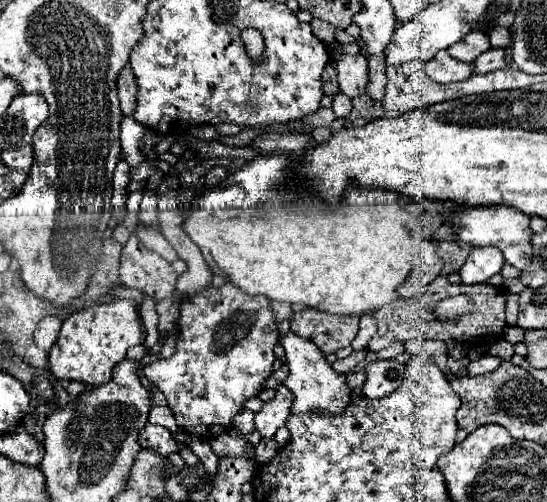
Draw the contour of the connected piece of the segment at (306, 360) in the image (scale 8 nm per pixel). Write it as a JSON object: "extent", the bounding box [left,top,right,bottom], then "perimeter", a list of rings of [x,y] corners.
{"extent":[278,332,350,412],"perimeter":[[[292,332],[278,334],[278,342],[286,350],[286,362],[290,368],[290,378],[286,378],[284,384],[296,396],[292,412],[342,412],[350,402],[350,388],[346,386],[346,378],[326,362],[324,354],[320,354],[320,348],[314,348],[310,340],[304,340],[302,336],[296,336]]]}

